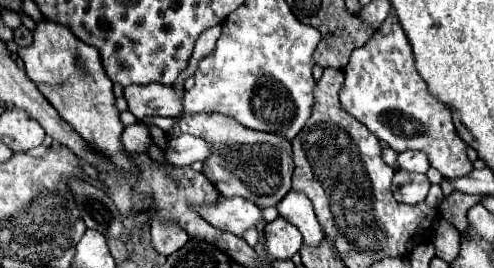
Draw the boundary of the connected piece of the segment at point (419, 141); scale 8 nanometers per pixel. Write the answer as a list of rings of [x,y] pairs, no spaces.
[[[393,23],[387,35],[375,31],[363,47],[351,53],[351,61],[343,71],[345,83],[339,91],[341,105],[377,139],[385,141],[397,153],[425,153],[431,167],[445,179],[463,177],[473,171],[473,165],[467,159],[467,145],[457,135],[449,109],[429,95],[425,81],[415,71],[411,45],[399,23]]]

